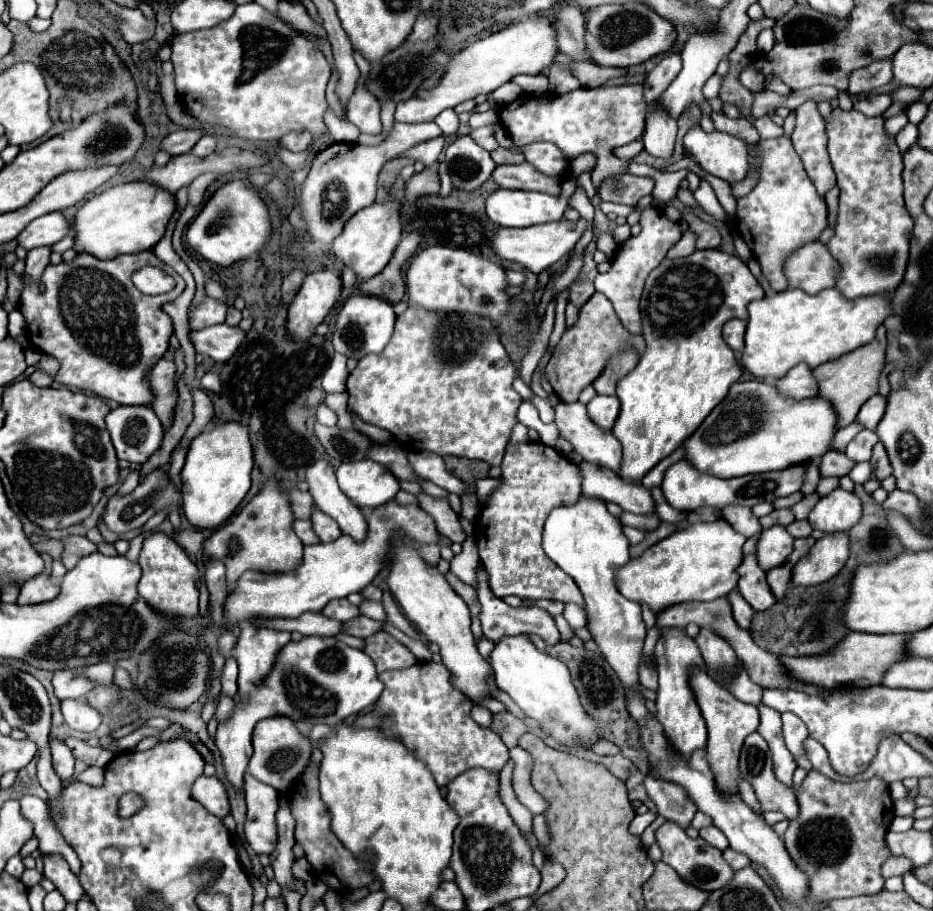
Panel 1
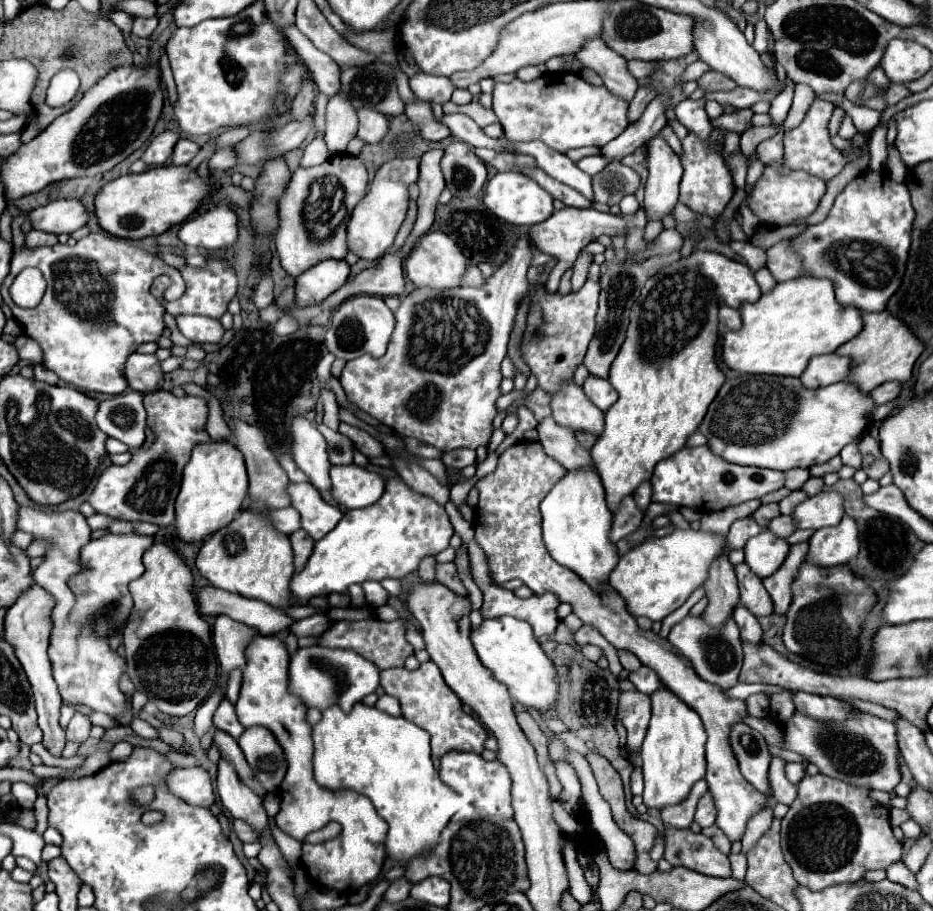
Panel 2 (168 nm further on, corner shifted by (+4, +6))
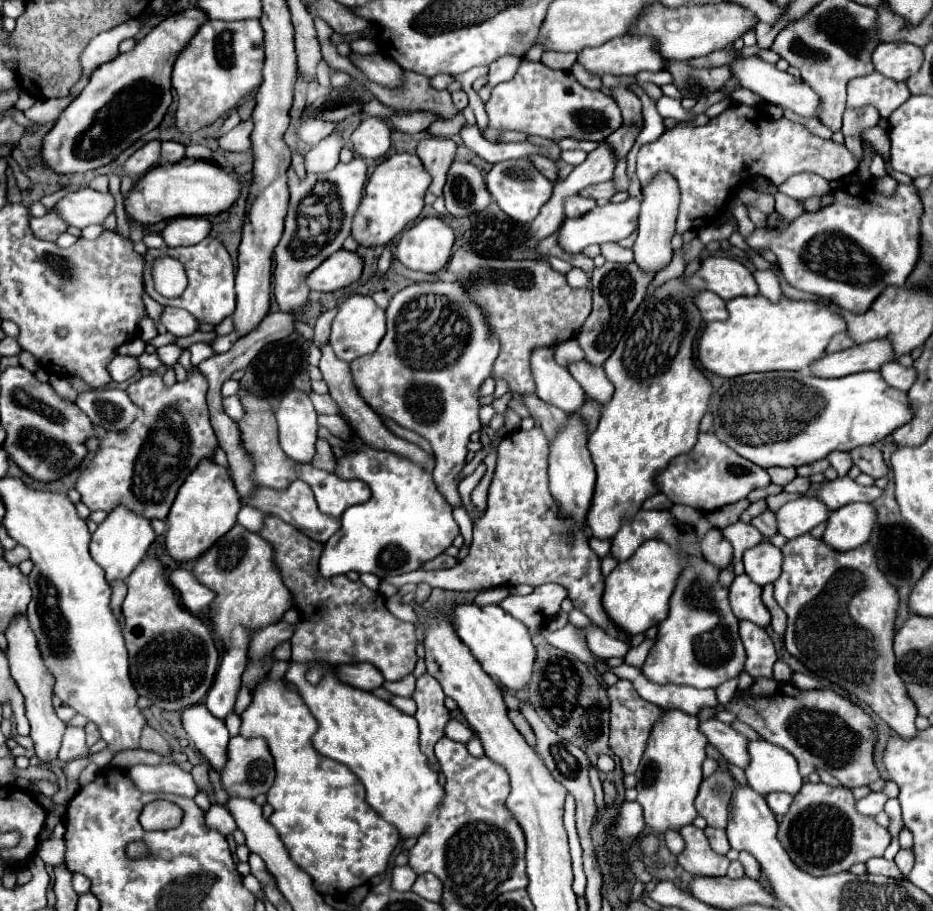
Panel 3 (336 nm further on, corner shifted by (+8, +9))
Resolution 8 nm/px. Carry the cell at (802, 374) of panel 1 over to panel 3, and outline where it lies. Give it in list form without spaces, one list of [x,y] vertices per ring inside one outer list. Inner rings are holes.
[[[871,341],[849,347],[845,351],[829,353],[809,367],[815,377],[845,377],[857,371],[877,371],[881,365],[893,361],[893,349],[889,341]]]

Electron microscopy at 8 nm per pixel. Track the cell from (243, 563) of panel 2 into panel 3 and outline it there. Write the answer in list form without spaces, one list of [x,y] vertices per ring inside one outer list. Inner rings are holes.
[[[235,525],[213,547],[209,547],[201,557],[197,557],[193,573],[197,581],[217,593],[209,617],[221,641],[229,639],[229,633],[235,625],[251,631],[263,629],[279,621],[283,613],[295,605],[293,595],[289,595],[289,589],[285,589],[281,581],[273,545],[259,537],[259,533],[249,533],[241,529],[241,525]]]

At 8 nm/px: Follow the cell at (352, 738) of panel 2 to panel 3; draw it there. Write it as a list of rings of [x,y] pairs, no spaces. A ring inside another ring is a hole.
[[[291,663],[289,671],[285,673],[285,679],[297,687],[305,705],[311,709],[313,717],[319,723],[319,729],[313,735],[315,751],[321,753],[323,757],[329,757],[333,761],[347,765],[365,785],[367,803],[385,821],[395,825],[401,837],[419,837],[421,833],[425,833],[425,829],[429,827],[429,821],[433,821],[433,817],[437,817],[437,809],[441,807],[445,791],[439,783],[439,775],[429,767],[427,757],[421,753],[417,719],[411,715],[405,715],[403,711],[395,709],[393,705],[375,697],[369,691],[361,691],[361,689],[341,683],[331,673],[327,673],[319,685],[309,685],[309,681],[305,681],[307,665],[311,665],[311,663]]]

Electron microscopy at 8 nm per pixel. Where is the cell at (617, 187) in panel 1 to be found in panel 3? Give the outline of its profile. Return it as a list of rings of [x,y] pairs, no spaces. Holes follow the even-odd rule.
[[[613,179],[605,181],[605,183],[589,185],[589,187],[585,187],[585,189],[581,191],[583,197],[591,197],[591,199],[595,199],[595,201],[597,201],[597,199],[611,199],[615,193],[617,193],[617,189],[615,189],[615,181],[613,181]]]

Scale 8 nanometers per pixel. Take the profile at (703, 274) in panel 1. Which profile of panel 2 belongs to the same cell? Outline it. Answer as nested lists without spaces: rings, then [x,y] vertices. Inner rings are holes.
[[[697,250],[687,260],[677,260],[647,280],[641,296],[633,304],[627,340],[609,372],[609,382],[619,392],[619,400],[605,412],[605,426],[591,448],[591,458],[601,476],[611,512],[617,512],[621,500],[631,496],[641,482],[651,478],[657,462],[685,448],[687,438],[699,428],[709,404],[723,386],[725,374],[715,364],[719,304],[739,308],[743,302],[755,302],[759,296],[759,284],[747,264],[707,250]]]

